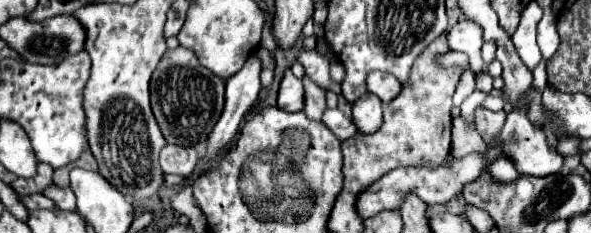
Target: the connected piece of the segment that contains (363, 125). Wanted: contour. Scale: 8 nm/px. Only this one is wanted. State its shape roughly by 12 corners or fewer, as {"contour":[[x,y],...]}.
{"contour":[[365,94],[353,104],[361,134],[373,134],[383,122],[383,102]]}

